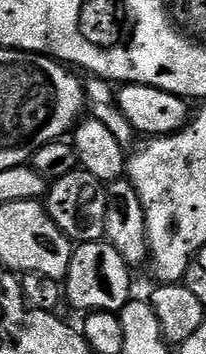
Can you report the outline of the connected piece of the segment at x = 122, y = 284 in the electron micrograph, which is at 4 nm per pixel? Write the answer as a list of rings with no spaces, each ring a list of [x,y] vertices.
[[[106,240],[102,242],[81,242],[78,243],[71,251],[71,263],[69,264],[69,272],[65,279],[65,298],[71,305],[71,309],[75,312],[86,312],[87,314],[96,314],[97,312],[109,312],[114,314],[123,309],[126,302],[132,301],[131,294],[131,274],[132,267],[125,264],[125,260],[121,260],[117,248],[113,248]]]

